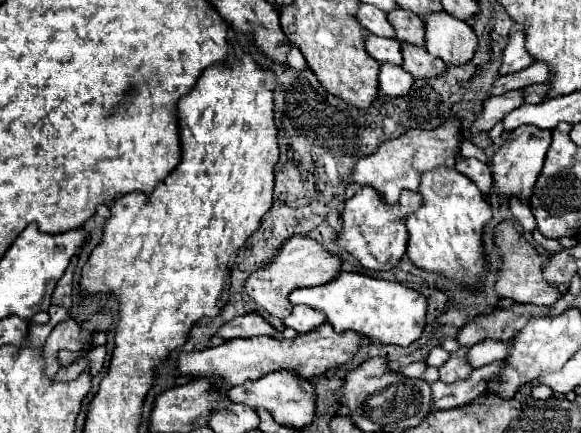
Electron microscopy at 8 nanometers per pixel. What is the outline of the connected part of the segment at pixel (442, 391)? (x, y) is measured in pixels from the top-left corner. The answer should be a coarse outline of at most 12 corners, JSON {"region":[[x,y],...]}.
{"region":[[502,361],[452,385],[432,383],[432,409],[456,409],[484,395]]}

